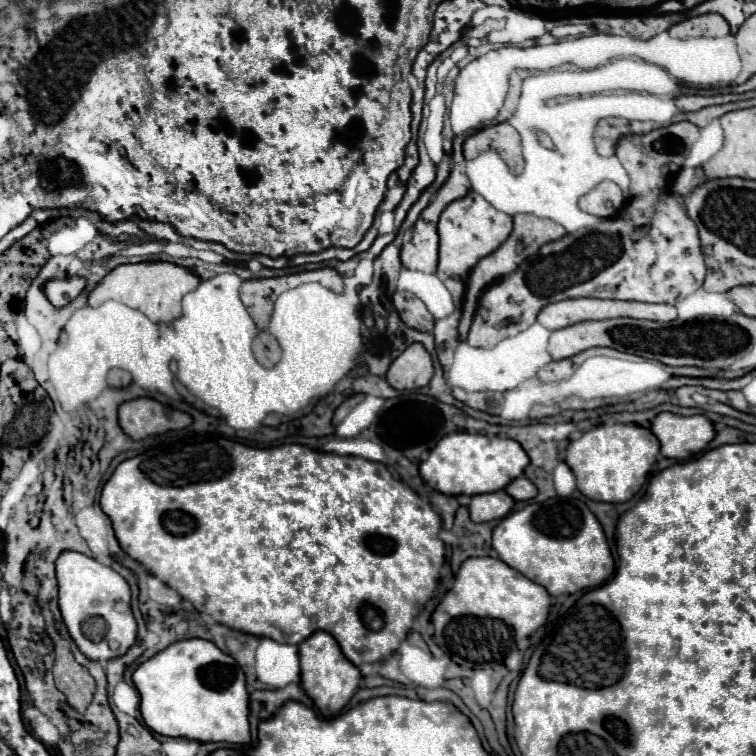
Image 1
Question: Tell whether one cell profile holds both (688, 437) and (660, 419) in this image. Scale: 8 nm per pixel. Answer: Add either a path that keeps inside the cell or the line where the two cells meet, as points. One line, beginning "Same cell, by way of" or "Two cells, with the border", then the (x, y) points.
Same cell, by way of (681, 426)

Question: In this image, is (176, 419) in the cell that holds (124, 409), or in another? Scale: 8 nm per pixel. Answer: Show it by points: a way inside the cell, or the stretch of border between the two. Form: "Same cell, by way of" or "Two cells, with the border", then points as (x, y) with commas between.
Same cell, by way of (150, 420)

